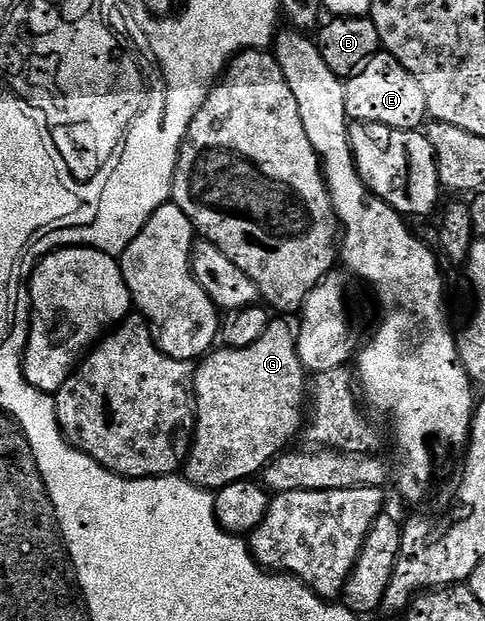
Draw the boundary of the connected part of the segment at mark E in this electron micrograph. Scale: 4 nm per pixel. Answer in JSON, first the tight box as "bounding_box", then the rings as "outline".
{"bounding_box":[344,52,428,130],"outline":[[[387,52],[375,54],[353,78],[344,82],[346,112],[352,122],[373,122],[386,124],[395,130],[420,130],[428,118],[426,96],[422,87],[394,56]]]}

